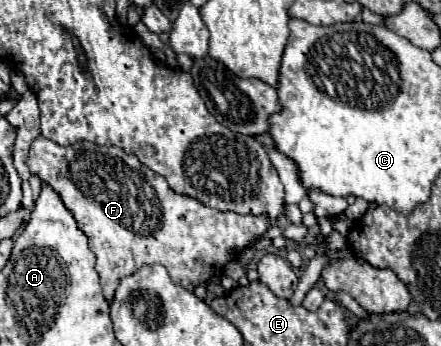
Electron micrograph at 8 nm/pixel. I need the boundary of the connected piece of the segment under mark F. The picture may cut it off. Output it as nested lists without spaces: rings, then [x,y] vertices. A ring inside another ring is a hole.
[[[43,135],[37,137],[29,151],[29,169],[37,173],[41,181],[49,183],[63,199],[65,207],[73,213],[79,229],[89,237],[89,247],[97,255],[97,273],[105,299],[111,303],[119,281],[135,273],[143,265],[163,265],[175,285],[193,291],[199,283],[209,281],[215,273],[221,275],[225,265],[245,251],[257,237],[261,237],[271,225],[269,215],[239,215],[233,211],[215,211],[189,195],[171,191],[167,181],[145,167],[135,155],[127,155],[119,147],[101,147],[89,141],[81,141],[69,147],[61,147]]]

